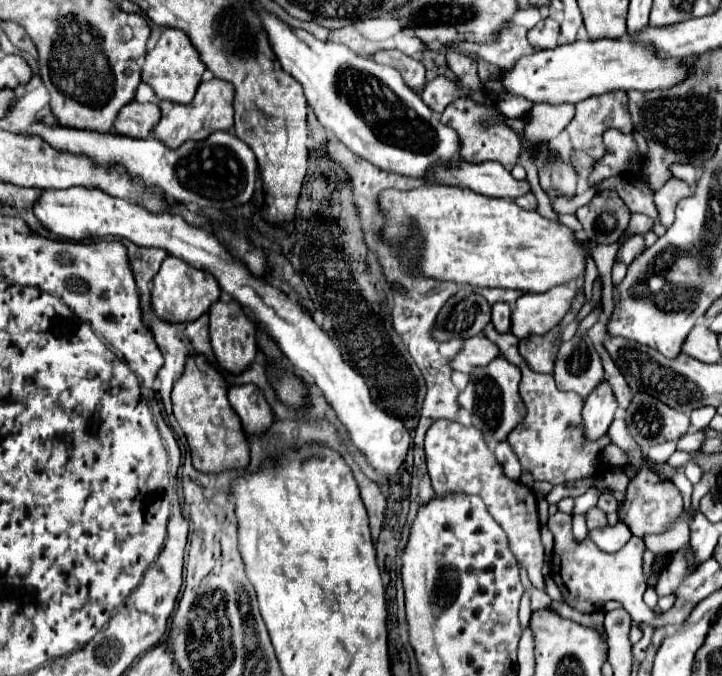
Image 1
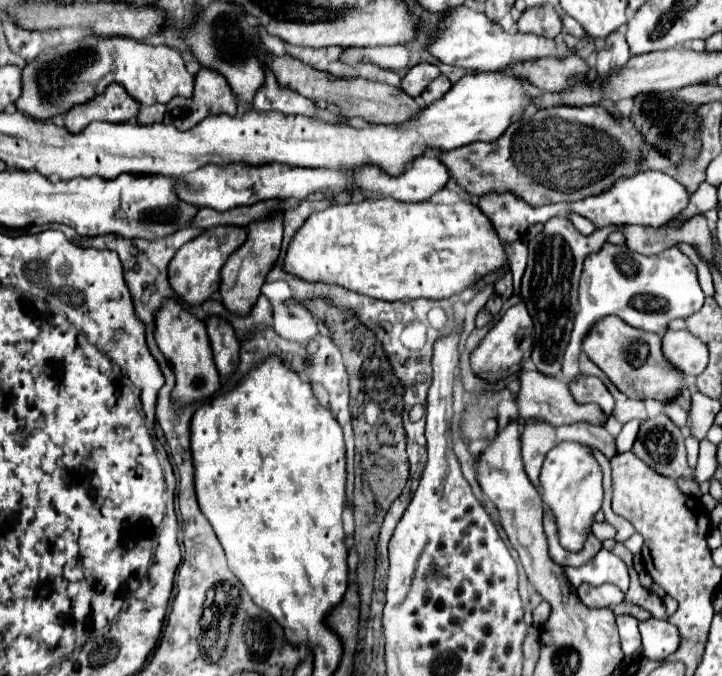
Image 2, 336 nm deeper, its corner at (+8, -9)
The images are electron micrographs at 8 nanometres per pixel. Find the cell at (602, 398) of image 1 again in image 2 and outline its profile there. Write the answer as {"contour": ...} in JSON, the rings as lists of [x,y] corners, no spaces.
{"contour":[[[560,442],[556,448],[552,448],[542,466],[540,494],[544,504],[556,516],[560,544],[572,552],[580,550],[590,534],[592,518],[602,506],[602,470],[590,448],[580,442]]]}

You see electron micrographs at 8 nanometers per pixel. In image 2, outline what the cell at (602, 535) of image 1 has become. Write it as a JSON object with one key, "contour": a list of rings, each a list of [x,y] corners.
{"contour":[[[610,550],[598,552],[588,566],[582,568],[565,568],[566,578],[570,584],[574,584],[574,588],[578,584],[582,584],[582,580],[586,580],[588,584],[600,586],[600,584],[614,584],[618,586],[622,592],[628,592],[628,566],[614,556]]]}

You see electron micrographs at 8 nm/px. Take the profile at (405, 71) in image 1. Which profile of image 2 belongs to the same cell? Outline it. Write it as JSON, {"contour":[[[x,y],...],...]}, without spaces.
{"contour":[[[416,64],[408,70],[408,74],[402,78],[402,90],[410,96],[420,96],[424,92],[424,88],[440,74],[440,70],[434,64]]]}

